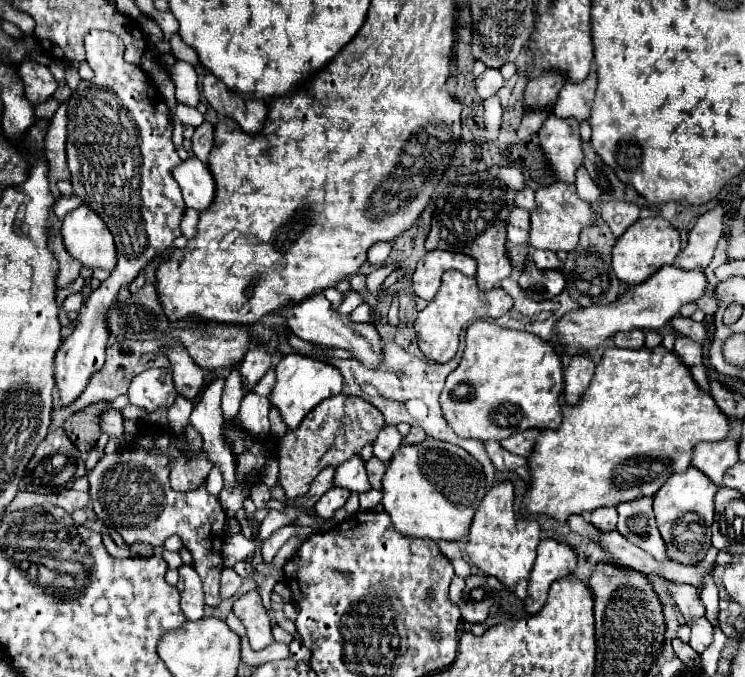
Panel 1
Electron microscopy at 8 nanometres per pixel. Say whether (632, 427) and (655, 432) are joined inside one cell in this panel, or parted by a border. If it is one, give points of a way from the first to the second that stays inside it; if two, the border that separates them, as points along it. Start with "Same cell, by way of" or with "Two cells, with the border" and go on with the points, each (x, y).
Same cell, by way of (644, 439)

